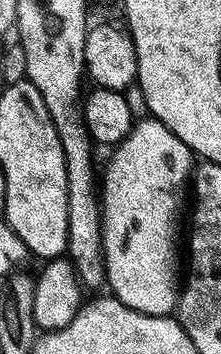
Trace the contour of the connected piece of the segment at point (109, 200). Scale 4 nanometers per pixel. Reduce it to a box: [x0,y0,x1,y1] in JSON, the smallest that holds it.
[101,119,193,317]

